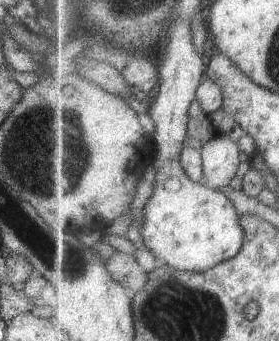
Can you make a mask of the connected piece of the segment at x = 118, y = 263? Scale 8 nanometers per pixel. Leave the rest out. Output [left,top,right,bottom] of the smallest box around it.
[107,251,150,293]

